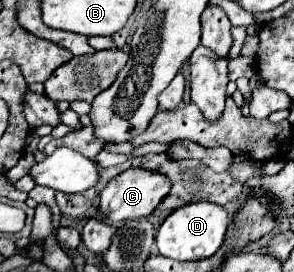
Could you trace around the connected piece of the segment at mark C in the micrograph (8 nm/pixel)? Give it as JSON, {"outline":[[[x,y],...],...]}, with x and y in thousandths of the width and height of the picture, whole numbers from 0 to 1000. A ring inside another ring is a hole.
{"outline":[[[432,621],[405,636],[391,658],[371,665],[371,680],[344,702],[344,776],[357,798],[371,798],[384,820],[425,813],[425,805],[480,805],[520,783],[520,768],[554,739],[554,724],[575,710],[582,665],[554,651],[554,636],[500,629],[500,621]]]}

